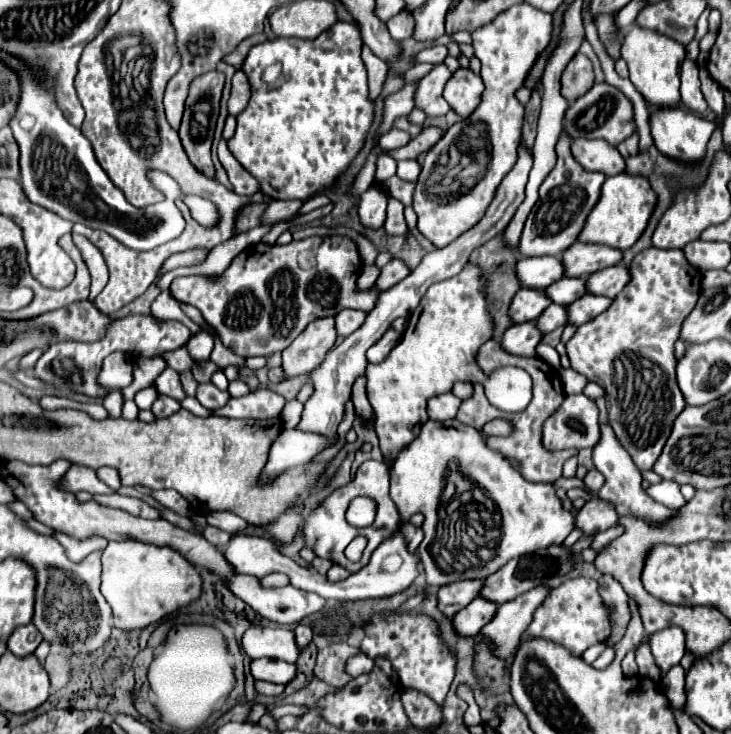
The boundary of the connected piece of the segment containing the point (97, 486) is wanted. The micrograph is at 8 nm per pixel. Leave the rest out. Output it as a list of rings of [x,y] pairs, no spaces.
[[[72,465],[70,467],[70,471],[64,477],[64,489],[72,491],[72,493],[88,491],[92,495],[96,495],[96,493],[110,495],[112,493],[112,489],[96,477],[96,471],[94,469],[86,469],[82,465]]]

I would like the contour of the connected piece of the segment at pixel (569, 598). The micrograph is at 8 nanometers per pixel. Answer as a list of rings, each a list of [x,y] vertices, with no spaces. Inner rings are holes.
[[[576,577],[576,579],[566,579],[560,587],[552,589],[550,597],[536,609],[534,621],[524,631],[524,637],[520,637],[520,643],[530,637],[540,637],[560,643],[562,647],[568,647],[572,655],[582,655],[588,647],[606,641],[608,635],[610,635],[610,625],[602,599],[598,595],[598,583],[594,579]]]

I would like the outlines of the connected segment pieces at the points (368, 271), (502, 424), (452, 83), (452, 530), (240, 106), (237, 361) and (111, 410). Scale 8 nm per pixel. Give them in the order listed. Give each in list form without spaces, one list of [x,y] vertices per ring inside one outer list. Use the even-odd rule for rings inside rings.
[[[376,265],[364,267],[362,273],[360,273],[360,279],[356,281],[356,287],[360,287],[360,291],[366,291],[368,287],[374,285],[374,281],[378,279],[378,275],[380,275],[380,269]]]
[[[494,419],[494,421],[486,423],[484,431],[486,431],[488,435],[508,435],[508,433],[512,433],[512,425],[510,425],[508,421],[502,421],[502,419]]]
[[[458,69],[444,87],[444,99],[450,103],[450,107],[460,113],[462,117],[468,117],[476,105],[480,103],[480,93],[484,91],[482,77],[472,73],[470,69]]]
[[[458,421],[424,423],[420,435],[400,451],[398,459],[390,467],[390,497],[403,515],[403,522],[409,521],[416,513],[426,517],[422,527],[424,541],[420,543],[418,553],[430,587],[442,587],[464,579],[486,579],[510,559],[532,555],[532,551],[540,551],[552,543],[562,543],[574,525],[570,513],[574,511],[572,503],[566,503],[566,511],[550,483],[524,481],[506,457],[484,445],[482,435],[476,429]]]
[[[236,73],[232,77],[232,91],[230,91],[230,99],[228,99],[228,111],[232,115],[238,115],[240,111],[244,111],[248,101],[250,101],[250,83],[248,83],[244,73]]]
[[[216,339],[216,347],[214,347],[214,355],[210,357],[214,363],[218,363],[222,369],[224,367],[228,367],[228,365],[240,365],[240,367],[244,367],[244,357],[238,357],[238,355],[234,355],[230,349],[226,349],[218,339]]]
[[[112,391],[110,395],[106,395],[104,397],[104,407],[108,411],[108,417],[112,417],[112,419],[120,417],[120,409],[122,409],[122,395],[120,395],[120,391]]]

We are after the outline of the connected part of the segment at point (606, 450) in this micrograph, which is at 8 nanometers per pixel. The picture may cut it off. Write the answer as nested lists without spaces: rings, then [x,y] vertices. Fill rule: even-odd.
[[[608,423],[600,425],[600,443],[596,443],[596,447],[592,451],[592,461],[594,461],[594,467],[606,477],[606,483],[598,491],[598,497],[612,503],[616,507],[618,515],[636,515],[648,523],[662,523],[674,515],[674,509],[668,509],[668,507],[652,501],[644,493],[644,489],[640,485],[640,481],[642,481],[640,471],[636,469],[636,465],[632,463],[630,455],[624,451],[624,447],[620,447],[620,441],[616,439],[616,433],[612,431],[612,427]]]

